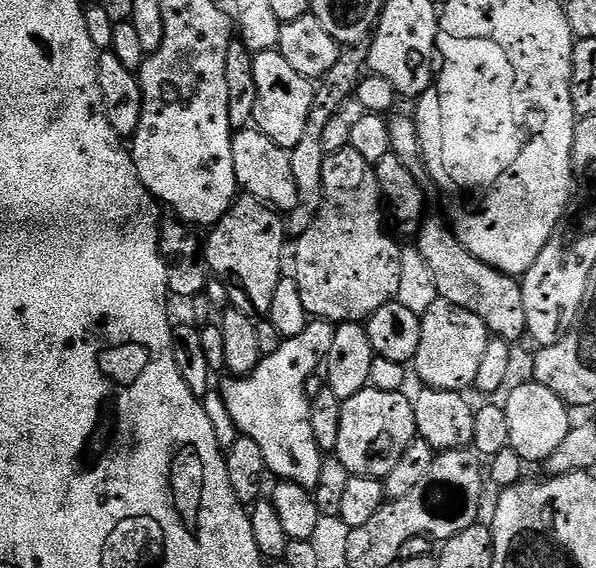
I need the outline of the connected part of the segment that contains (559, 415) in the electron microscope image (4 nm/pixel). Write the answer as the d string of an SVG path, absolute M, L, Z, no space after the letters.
M527 379L521 385L516 385L509 395L508 401L504 405L506 411L506 423L510 423L510 448L518 451L518 455L526 463L543 463L546 459L550 459L550 455L554 455L554 450L562 443L562 439L566 439L566 435L572 430L574 418L571 417L570 407L561 397L554 395L554 391L550 391L550 387L542 387L534 379Z

